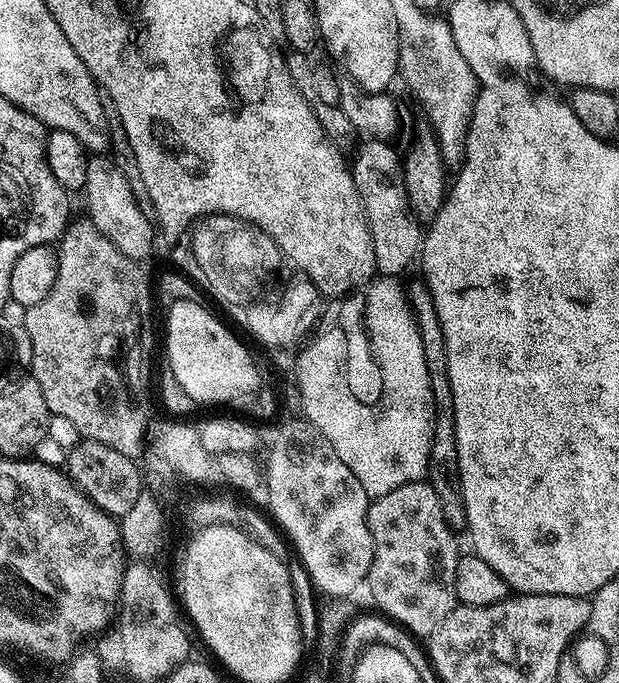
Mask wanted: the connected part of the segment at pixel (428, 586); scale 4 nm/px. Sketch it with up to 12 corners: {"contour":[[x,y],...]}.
{"contour":[[427,479],[368,505],[379,611],[427,638],[458,607],[457,533]]}

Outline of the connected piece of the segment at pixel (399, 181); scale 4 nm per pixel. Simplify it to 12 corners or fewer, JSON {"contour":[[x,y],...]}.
{"contour":[[368,138],[350,167],[380,276],[421,255],[401,153]]}

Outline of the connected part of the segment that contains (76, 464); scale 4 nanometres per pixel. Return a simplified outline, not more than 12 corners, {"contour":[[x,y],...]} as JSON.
{"contour":[[102,442],[67,449],[66,475],[121,518],[142,491],[142,468]]}

